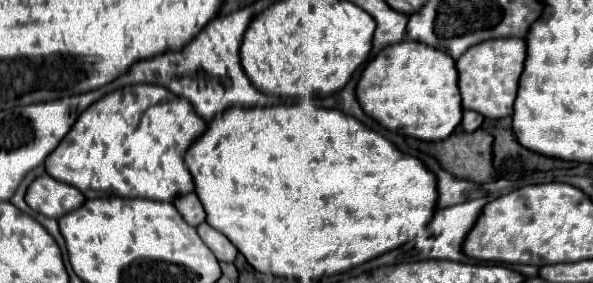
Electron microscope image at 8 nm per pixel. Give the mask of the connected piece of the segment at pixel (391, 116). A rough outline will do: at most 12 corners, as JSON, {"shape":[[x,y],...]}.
{"shape":[[404,40],[356,96],[372,120],[444,140],[462,120],[454,60]]}

